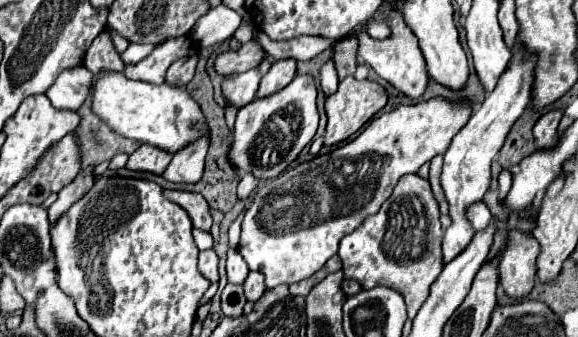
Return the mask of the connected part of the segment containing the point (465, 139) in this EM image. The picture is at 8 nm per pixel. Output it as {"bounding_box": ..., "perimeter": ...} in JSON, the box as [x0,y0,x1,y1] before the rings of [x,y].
{"bounding_box":[442,44,534,264],"perimeter":[[[518,44],[514,46],[514,56],[508,66],[508,70],[498,80],[498,86],[492,94],[486,96],[486,100],[474,108],[470,120],[466,126],[452,138],[452,144],[448,152],[444,154],[444,168],[442,168],[442,188],[450,206],[450,218],[452,224],[446,228],[444,242],[442,242],[442,262],[448,264],[454,260],[474,238],[476,230],[466,218],[466,210],[470,204],[476,204],[484,198],[484,194],[490,188],[491,164],[496,152],[502,148],[512,124],[518,120],[518,116],[524,112],[532,98],[532,80],[534,80],[534,58],[522,58],[522,52],[518,52]]]}

